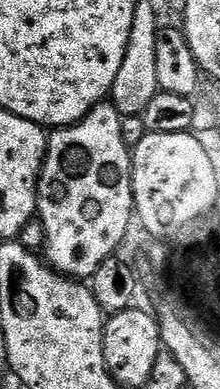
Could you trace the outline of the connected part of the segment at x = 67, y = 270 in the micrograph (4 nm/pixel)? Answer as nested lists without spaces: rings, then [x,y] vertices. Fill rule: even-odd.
[[[102,104],[96,106],[83,121],[54,129],[49,134],[49,147],[37,185],[37,214],[45,229],[44,261],[66,278],[92,279],[93,273],[108,258],[116,255],[134,211],[133,156],[130,147],[123,140],[121,119],[120,112],[112,104]]]

